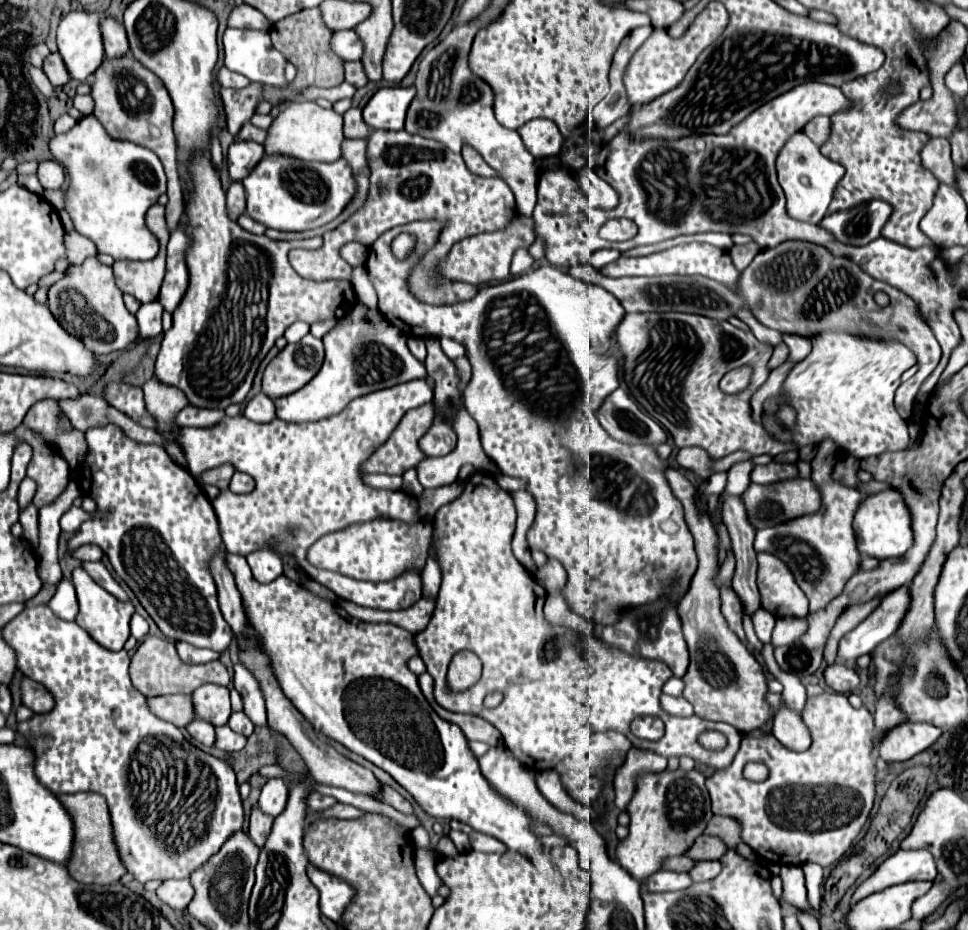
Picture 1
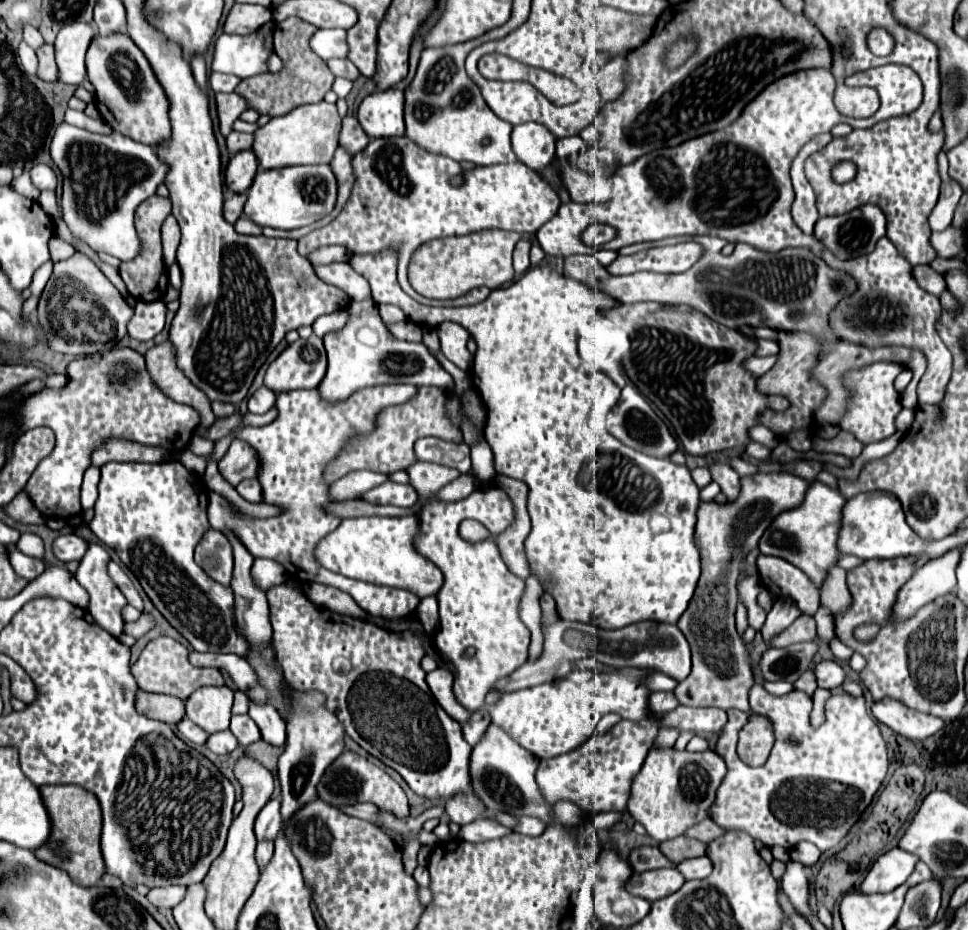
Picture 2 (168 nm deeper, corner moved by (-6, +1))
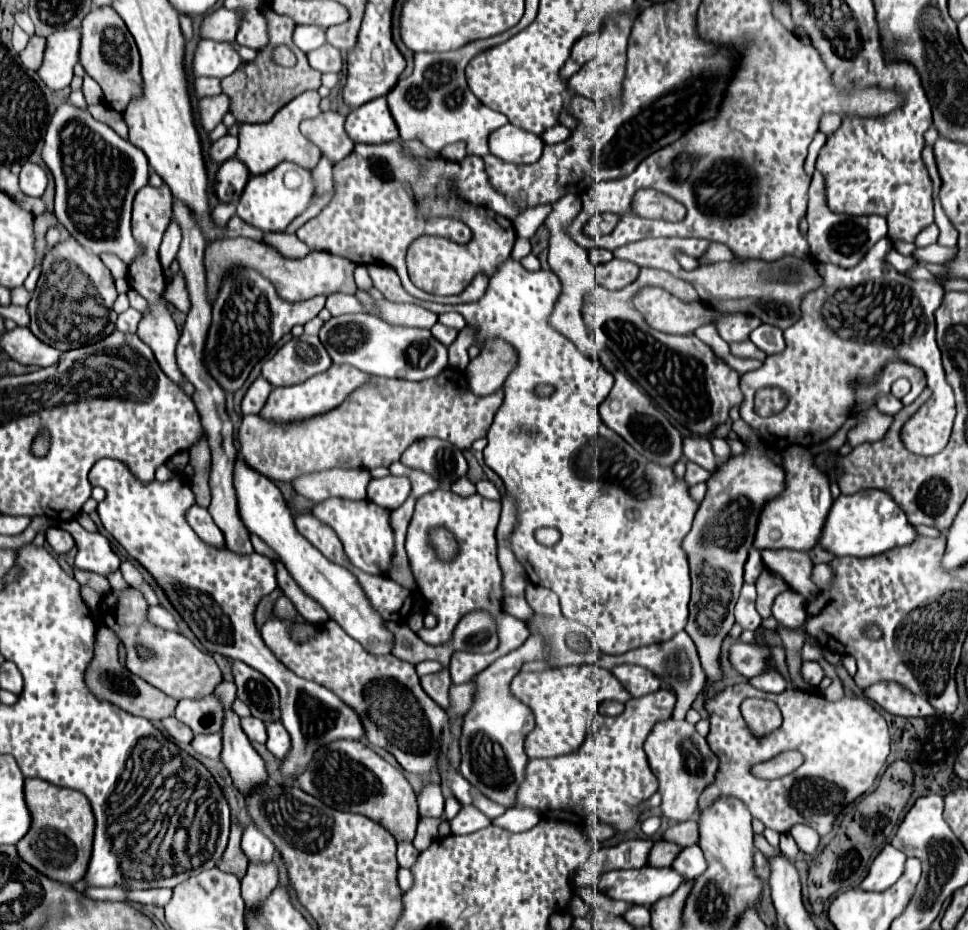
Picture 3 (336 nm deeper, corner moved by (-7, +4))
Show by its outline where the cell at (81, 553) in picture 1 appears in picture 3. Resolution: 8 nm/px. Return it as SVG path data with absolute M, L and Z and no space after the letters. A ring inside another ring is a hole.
M49 528L47 530L47 542L57 554L65 554L75 546L75 540L71 538L71 534L61 530L61 528Z

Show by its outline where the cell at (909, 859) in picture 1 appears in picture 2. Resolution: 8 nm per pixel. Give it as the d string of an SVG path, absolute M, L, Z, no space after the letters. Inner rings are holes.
M900 847L890 849L888 853L880 855L872 869L868 871L860 887L862 893L890 893L912 875L918 861L920 859L916 855Z

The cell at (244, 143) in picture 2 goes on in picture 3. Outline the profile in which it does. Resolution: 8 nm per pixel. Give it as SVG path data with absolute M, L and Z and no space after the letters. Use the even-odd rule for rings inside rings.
M223 136L223 138L219 138L219 140L213 142L211 148L209 148L209 158L211 158L211 162L223 164L225 160L233 158L237 146L239 146L237 136Z

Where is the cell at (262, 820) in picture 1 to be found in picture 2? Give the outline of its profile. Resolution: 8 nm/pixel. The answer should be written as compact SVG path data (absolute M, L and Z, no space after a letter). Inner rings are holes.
M258 841L256 861L258 861L258 867L260 867L260 869L270 861L272 853L274 853L274 843L272 843L272 841Z

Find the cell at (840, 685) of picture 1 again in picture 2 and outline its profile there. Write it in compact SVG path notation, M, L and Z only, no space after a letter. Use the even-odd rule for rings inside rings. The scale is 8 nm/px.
M822 661L816 665L818 685L830 691L840 691L846 681L846 671L836 661Z

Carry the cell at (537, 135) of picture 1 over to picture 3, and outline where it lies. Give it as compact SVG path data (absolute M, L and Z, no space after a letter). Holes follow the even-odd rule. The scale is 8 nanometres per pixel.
M505 124L489 136L489 152L503 162L533 164L541 158L543 140L513 124Z

